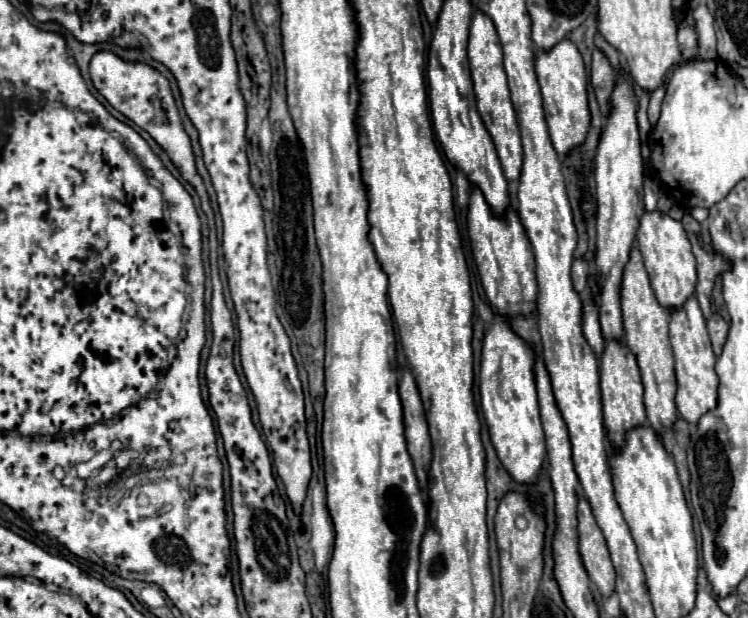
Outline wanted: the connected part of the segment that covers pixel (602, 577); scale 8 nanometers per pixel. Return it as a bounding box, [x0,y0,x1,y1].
[577,496,615,598]

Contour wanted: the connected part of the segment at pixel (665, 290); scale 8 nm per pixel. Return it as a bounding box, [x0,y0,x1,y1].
[637,210,697,310]

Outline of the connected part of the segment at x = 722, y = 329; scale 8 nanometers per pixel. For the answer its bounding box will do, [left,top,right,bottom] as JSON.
[707,314,729,356]

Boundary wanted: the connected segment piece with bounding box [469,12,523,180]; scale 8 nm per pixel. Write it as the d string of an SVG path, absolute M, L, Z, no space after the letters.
M483 12L475 14L469 28L469 66L471 66L475 96L477 96L477 110L483 118L485 128L493 138L493 144L497 148L497 154L503 166L503 174L507 180L517 180L523 164L523 146L521 146L517 116L509 98L509 86L507 86L505 68L503 68L503 52L499 46L499 38L495 34L495 26L491 18L487 18Z

